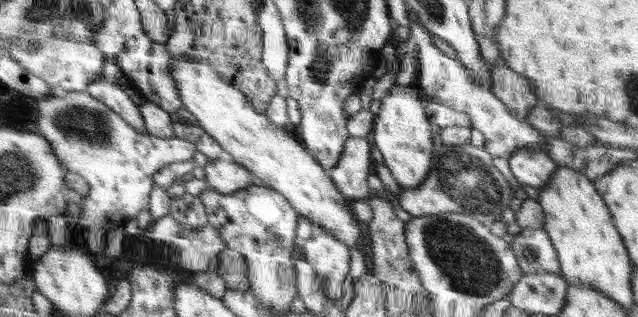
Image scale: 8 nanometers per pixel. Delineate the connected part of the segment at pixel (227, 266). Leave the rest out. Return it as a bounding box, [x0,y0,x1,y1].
[217,248,249,290]

